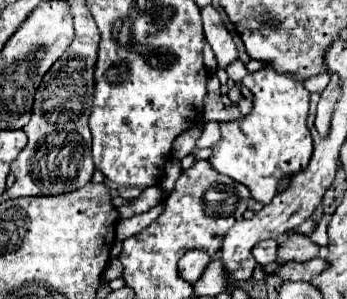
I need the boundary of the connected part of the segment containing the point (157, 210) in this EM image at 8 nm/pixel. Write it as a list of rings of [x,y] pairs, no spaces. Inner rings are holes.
[[[155,206],[155,208],[151,208],[149,212],[143,212],[143,214],[137,214],[137,216],[133,216],[133,218],[121,220],[121,222],[117,224],[117,234],[115,234],[115,236],[117,236],[117,242],[115,242],[111,254],[119,256],[121,246],[123,246],[123,240],[125,240],[127,236],[131,236],[131,234],[139,234],[145,226],[151,224],[153,218],[157,218],[157,216],[161,214],[161,210],[163,210],[163,206]]]

